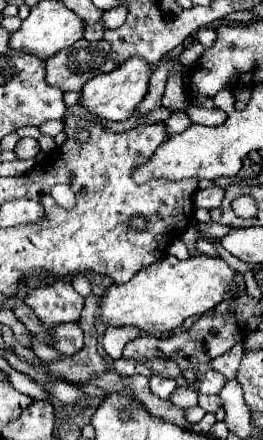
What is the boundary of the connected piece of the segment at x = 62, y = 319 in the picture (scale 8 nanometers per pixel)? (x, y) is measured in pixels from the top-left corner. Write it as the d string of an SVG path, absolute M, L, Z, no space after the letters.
M56 281L52 285L44 285L44 287L36 287L28 293L26 297L26 305L32 307L36 311L36 315L40 317L42 325L52 327L52 325L60 325L60 323L68 323L68 321L78 321L78 315L82 311L84 299L82 295L78 295L72 287L70 281Z

